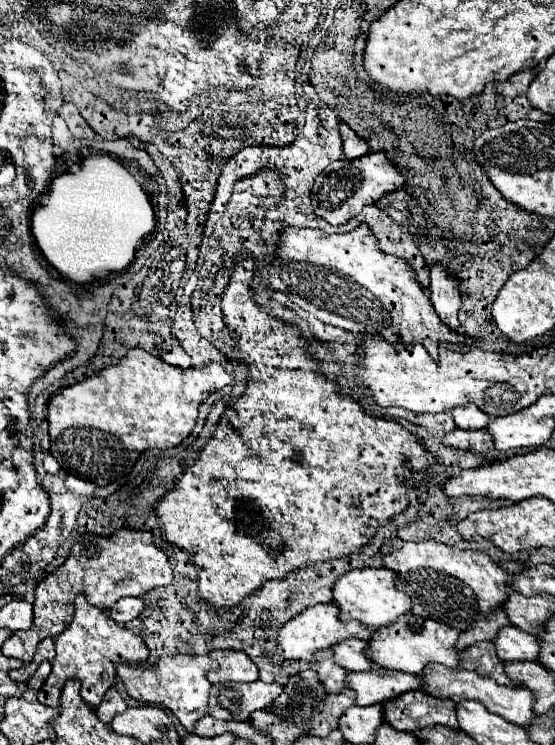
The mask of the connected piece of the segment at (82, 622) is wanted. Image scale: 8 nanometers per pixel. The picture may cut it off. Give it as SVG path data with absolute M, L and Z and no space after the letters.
M78 596L74 602L74 618L70 626L54 638L56 642L56 658L52 660L52 672L46 678L44 686L38 692L38 700L46 706L60 706L60 694L66 684L66 680L78 678L82 682L82 700L88 706L98 706L106 694L116 684L116 668L122 662L128 664L140 664L148 658L148 646L144 640L124 626L116 624L112 618L108 618L100 608L86 602L84 596Z

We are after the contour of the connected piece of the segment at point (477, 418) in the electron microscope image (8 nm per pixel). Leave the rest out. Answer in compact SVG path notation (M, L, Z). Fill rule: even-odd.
M458 406L452 410L452 418L460 430L482 430L490 422L490 416L484 414L478 406Z

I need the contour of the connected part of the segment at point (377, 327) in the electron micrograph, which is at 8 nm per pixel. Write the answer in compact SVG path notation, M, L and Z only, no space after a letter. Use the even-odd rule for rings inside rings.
M364 224L346 234L284 226L278 232L276 256L268 266L268 276L272 290L286 294L290 302L314 314L324 324L354 334L384 334L390 342L396 342L396 338L420 342L432 358L438 358L438 342L448 342L452 346L472 344L468 340L458 340L456 332L440 322L410 266L404 260L380 252Z

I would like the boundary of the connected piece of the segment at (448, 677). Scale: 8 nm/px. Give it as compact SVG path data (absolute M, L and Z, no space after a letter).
M432 666L432 674L424 674L424 688L428 694L438 694L440 698L452 698L454 702L464 700L476 700L486 706L488 712L504 716L508 722L514 722L518 726L532 726L532 722L538 718L534 712L534 694L528 688L508 688L498 686L492 682L492 678L484 678L480 674L472 674L468 670L460 670L460 674L452 674L452 670L444 670L444 666Z

